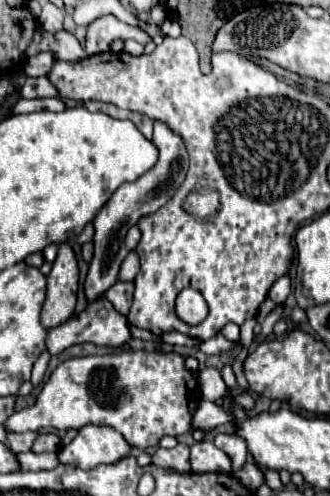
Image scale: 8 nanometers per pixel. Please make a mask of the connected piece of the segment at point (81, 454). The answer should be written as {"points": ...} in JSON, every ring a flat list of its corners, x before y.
{"points":[[84,426,76,438,64,446,58,454,62,464,70,464,82,470,96,468,98,464,114,464,130,456,132,446,110,426]]}

